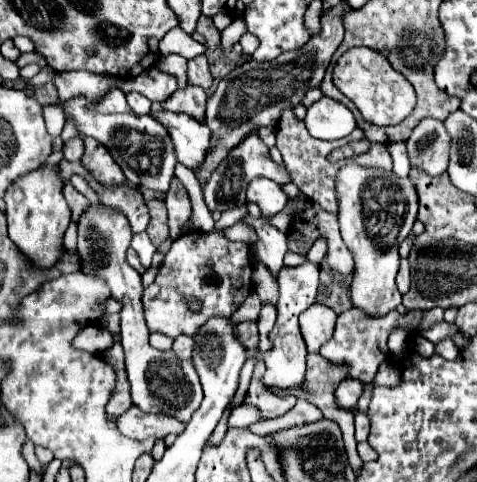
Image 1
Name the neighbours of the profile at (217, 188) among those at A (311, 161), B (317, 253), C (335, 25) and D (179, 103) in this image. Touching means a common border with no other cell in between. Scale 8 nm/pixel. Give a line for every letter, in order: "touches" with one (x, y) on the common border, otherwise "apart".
A: touches (288, 171)
B: apart
C: touches (227, 155)
D: apart

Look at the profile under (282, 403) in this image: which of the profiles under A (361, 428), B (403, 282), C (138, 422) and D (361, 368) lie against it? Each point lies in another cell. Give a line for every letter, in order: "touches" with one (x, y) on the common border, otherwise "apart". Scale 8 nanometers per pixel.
A: apart
B: apart
C: apart
D: apart

